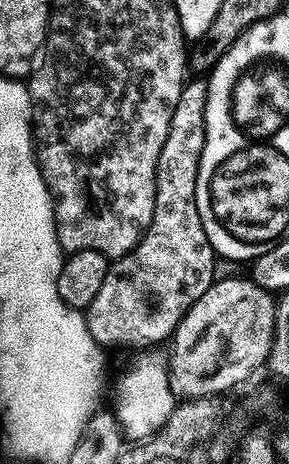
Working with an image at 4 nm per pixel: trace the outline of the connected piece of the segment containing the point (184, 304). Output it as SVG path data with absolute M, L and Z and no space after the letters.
M189 79L181 88L175 115L157 163L155 211L141 241L127 255L110 264L107 277L95 299L84 310L85 322L94 341L102 347L116 341L134 341L137 347L153 347L156 341L168 342L183 315L211 287L215 280L215 254L203 231L195 203L197 163L205 138L207 80Z

